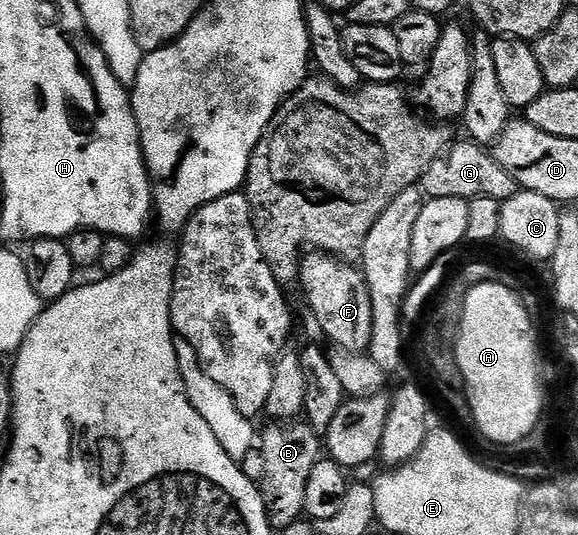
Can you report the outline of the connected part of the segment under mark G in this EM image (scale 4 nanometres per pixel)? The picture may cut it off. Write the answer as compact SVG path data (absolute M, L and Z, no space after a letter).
M454 142L445 154L431 161L429 168L421 175L419 186L426 196L431 199L459 197L468 200L491 197L500 204L515 197L519 190L515 177L511 177L511 173L507 173L507 169L503 169L503 165L499 165L499 161L495 161L482 144L464 142Z

